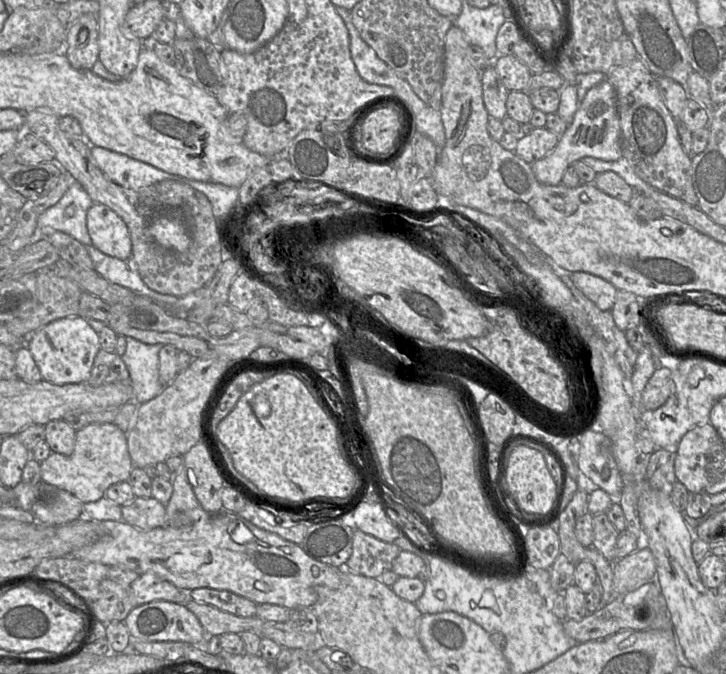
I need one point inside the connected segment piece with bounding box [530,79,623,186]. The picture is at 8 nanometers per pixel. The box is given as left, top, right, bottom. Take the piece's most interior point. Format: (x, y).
(595, 131)

